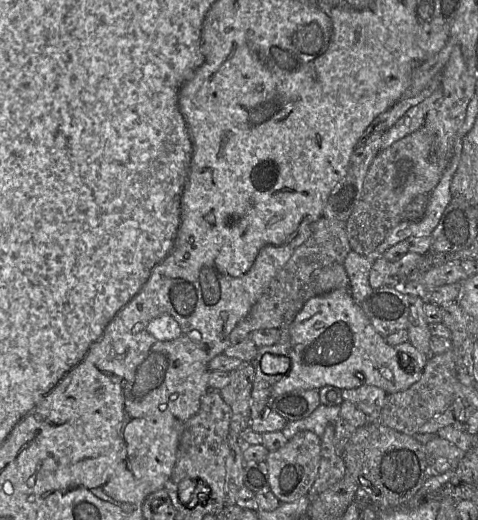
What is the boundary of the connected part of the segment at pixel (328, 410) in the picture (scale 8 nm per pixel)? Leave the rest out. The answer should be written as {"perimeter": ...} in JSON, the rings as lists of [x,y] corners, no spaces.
{"perimeter":[[[320,404],[308,417],[297,421],[288,421],[281,432],[287,440],[300,431],[312,431],[321,437],[329,424],[335,424],[339,413],[340,406]]]}

